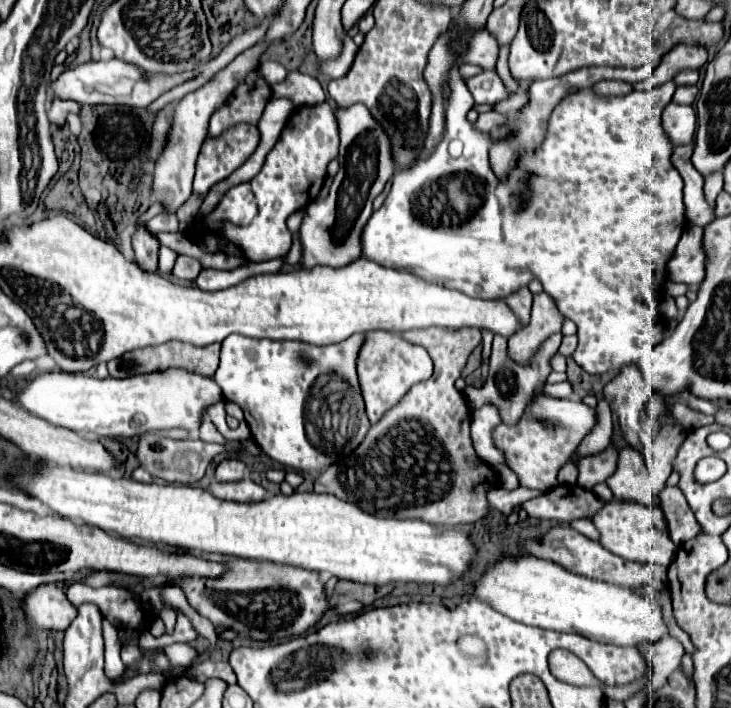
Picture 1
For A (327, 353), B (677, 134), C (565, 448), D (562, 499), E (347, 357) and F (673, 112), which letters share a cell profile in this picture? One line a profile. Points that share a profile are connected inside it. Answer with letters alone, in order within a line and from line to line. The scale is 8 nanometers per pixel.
A E
B F
C
D

